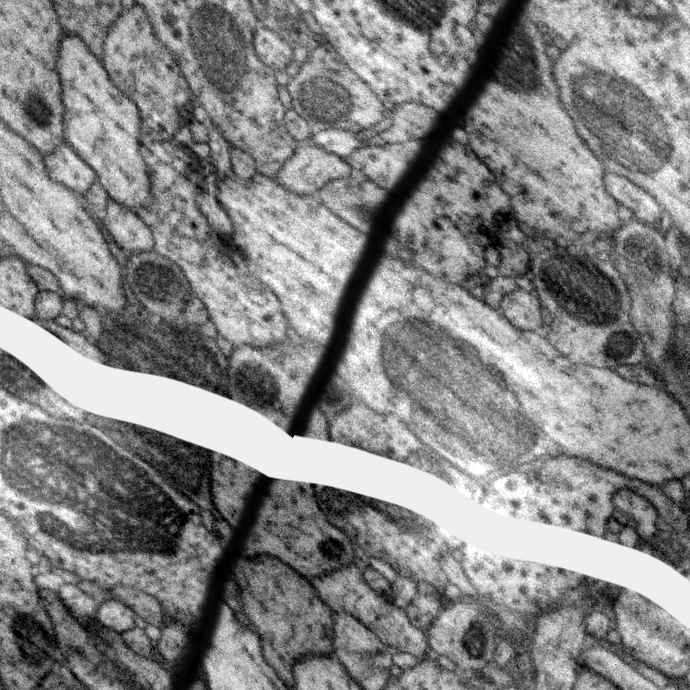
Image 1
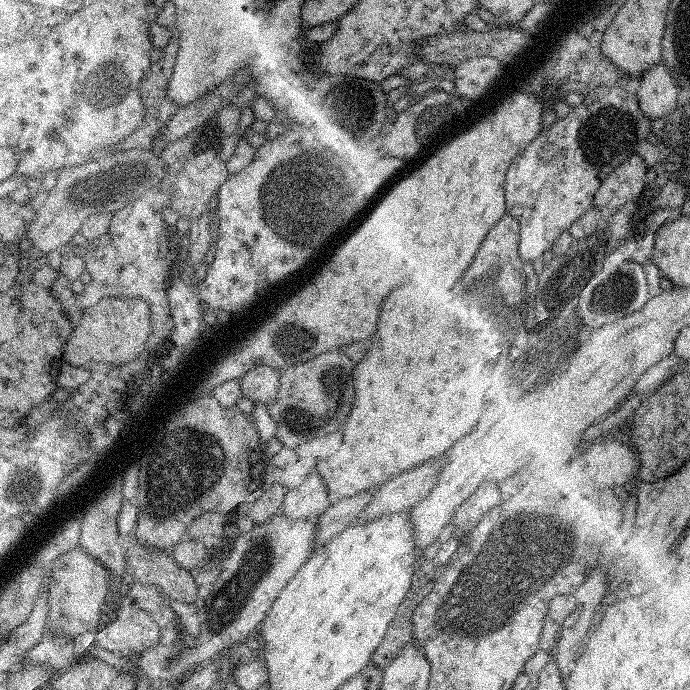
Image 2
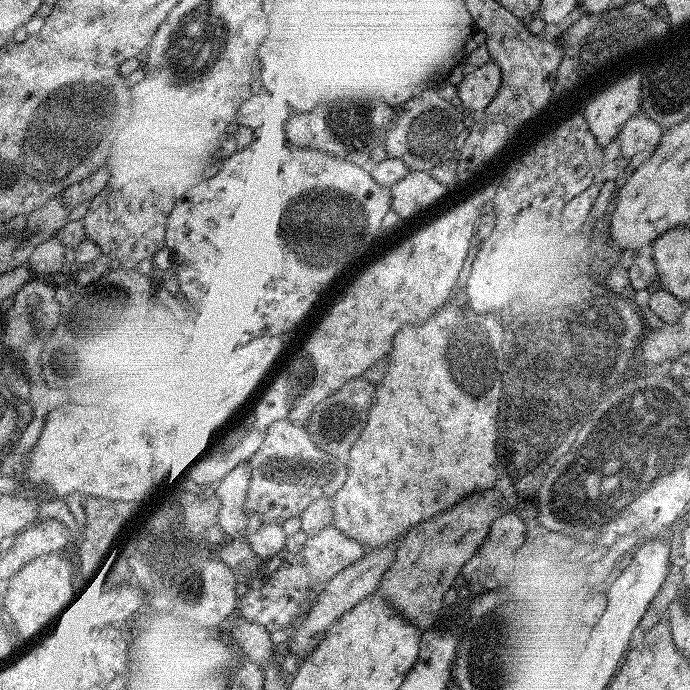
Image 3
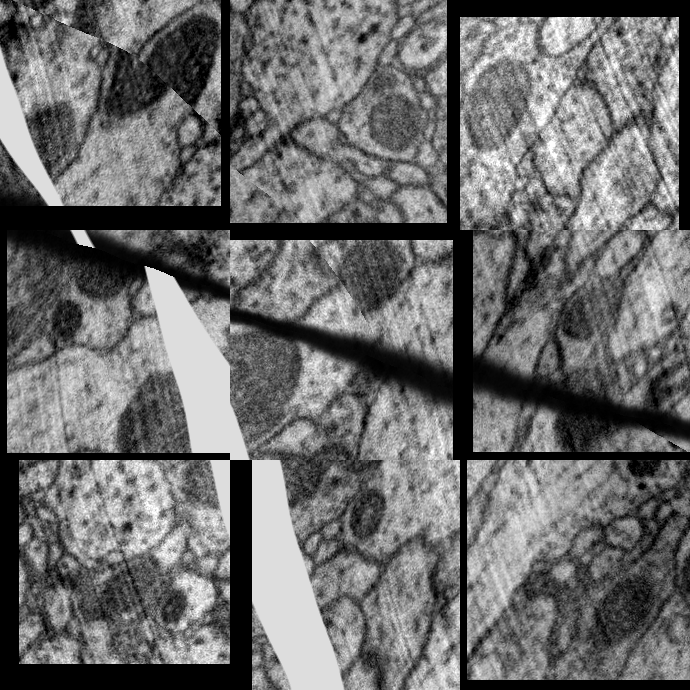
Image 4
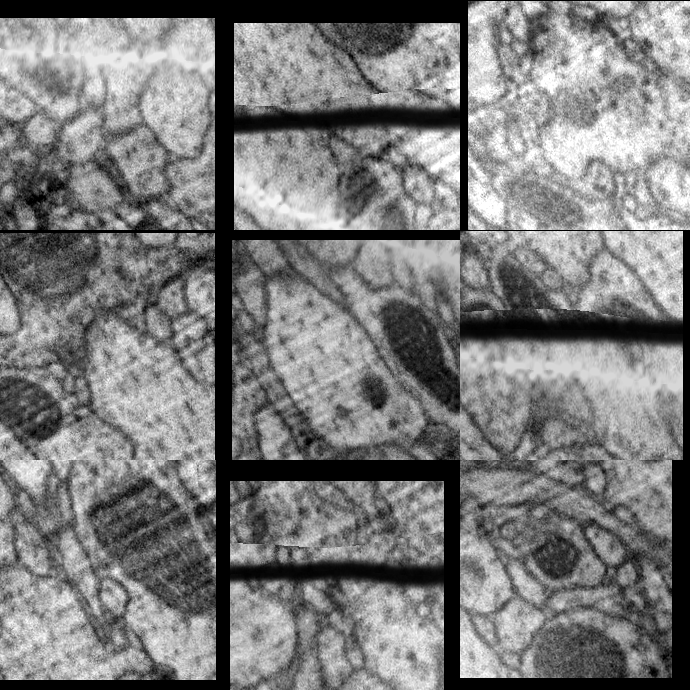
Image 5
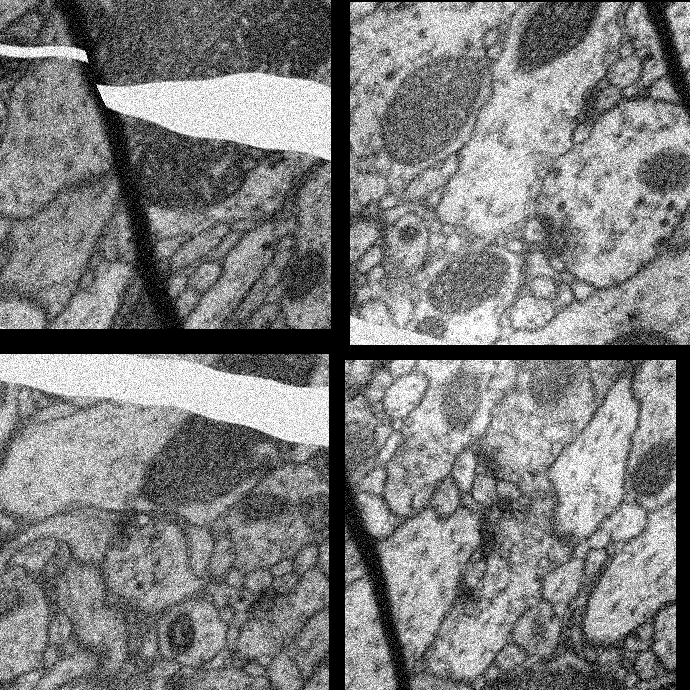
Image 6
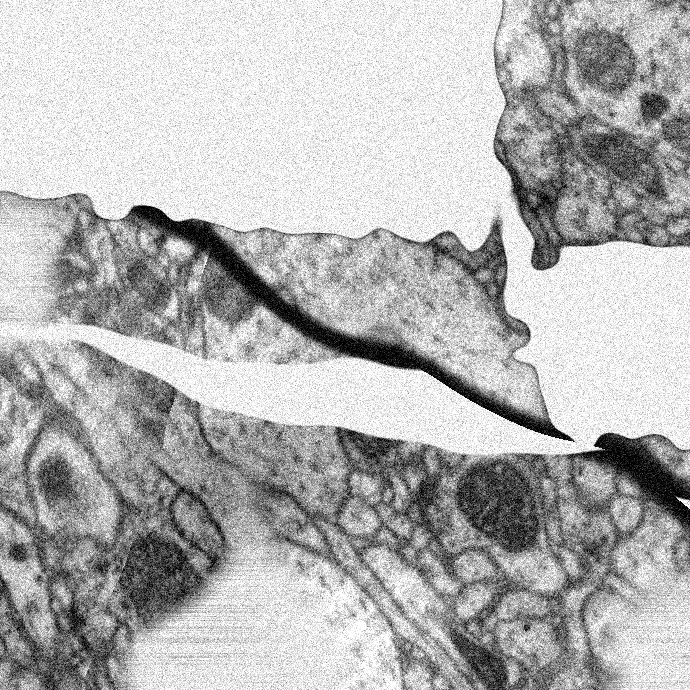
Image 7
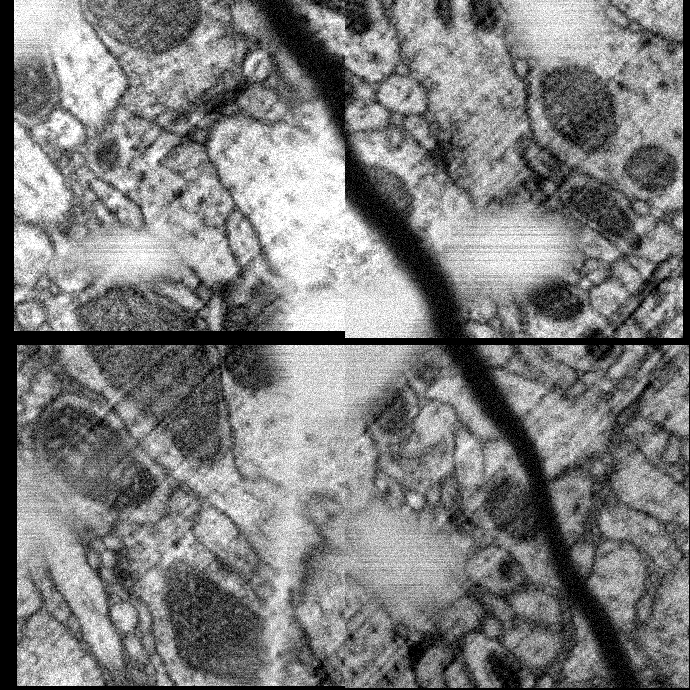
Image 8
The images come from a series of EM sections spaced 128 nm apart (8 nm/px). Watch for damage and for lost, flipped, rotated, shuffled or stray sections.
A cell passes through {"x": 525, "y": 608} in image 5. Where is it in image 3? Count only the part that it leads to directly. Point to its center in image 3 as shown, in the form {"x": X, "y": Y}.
{"x": 416, "y": 194}

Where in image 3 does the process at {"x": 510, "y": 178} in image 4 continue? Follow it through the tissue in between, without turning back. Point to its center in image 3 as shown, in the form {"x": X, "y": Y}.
{"x": 529, "y": 67}

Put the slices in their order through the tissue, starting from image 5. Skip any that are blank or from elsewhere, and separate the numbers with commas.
5, 2, 7, 8, 3, 6, 1, 4

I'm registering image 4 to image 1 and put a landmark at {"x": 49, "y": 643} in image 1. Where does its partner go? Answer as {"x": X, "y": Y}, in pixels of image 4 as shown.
{"x": 689, "y": 566}

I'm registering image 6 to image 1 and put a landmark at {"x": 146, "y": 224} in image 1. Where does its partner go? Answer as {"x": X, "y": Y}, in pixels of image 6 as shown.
{"x": 542, "y": 580}

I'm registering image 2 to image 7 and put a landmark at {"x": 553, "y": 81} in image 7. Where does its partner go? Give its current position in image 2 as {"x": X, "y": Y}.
{"x": 157, "y": 115}

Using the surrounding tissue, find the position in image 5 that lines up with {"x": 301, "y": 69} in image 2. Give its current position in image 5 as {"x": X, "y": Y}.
{"x": 597, "y": 513}

